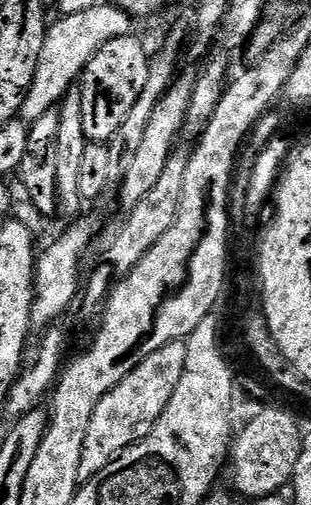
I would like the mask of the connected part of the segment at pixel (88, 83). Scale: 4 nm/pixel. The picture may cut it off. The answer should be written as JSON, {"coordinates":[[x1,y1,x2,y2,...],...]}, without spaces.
{"coordinates":[[133,34,107,40,107,44,95,52,79,79,83,100,83,132,89,137,90,143,109,144,122,128,146,87,150,59,150,51,145,51,144,44]]}

